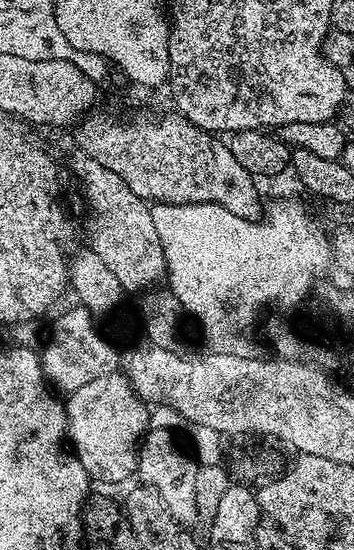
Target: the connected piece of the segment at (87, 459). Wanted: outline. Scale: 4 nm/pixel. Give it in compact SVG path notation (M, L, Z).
M112 373L106 377L97 378L78 390L69 393L65 401L65 410L68 416L66 431L73 453L88 474L89 479L104 484L116 484L135 475L139 469L139 447L148 430L149 407L133 392L127 379L119 373Z

